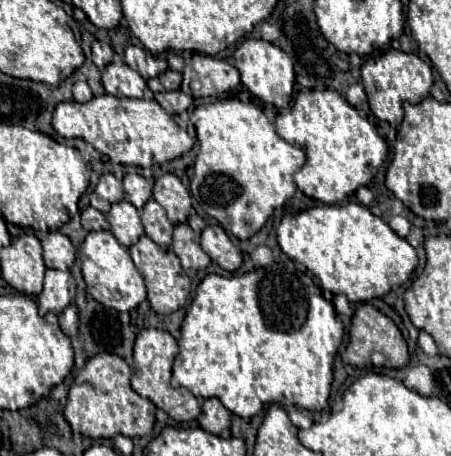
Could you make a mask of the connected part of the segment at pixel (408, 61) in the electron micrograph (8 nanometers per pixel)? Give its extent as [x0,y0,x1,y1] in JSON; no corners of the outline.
[361,49,433,125]

